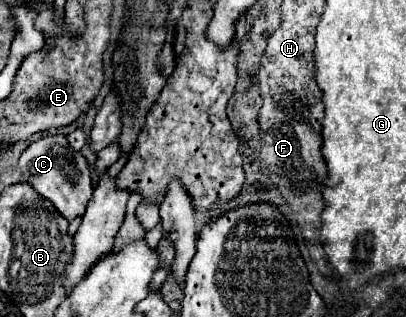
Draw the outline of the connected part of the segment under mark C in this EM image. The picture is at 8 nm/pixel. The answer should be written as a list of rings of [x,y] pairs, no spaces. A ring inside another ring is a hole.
[[[47,134],[33,142],[19,158],[19,170],[23,182],[27,182],[35,192],[53,202],[53,206],[67,218],[73,220],[85,212],[85,206],[93,194],[93,182],[89,174],[89,162],[79,152],[73,150],[65,134]]]

